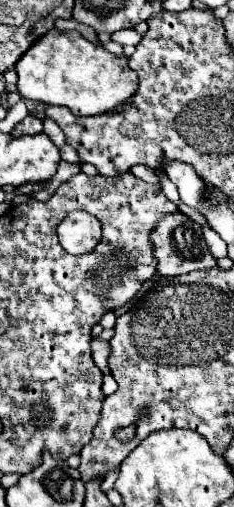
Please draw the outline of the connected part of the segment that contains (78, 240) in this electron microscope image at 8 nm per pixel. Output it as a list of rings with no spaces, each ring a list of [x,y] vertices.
[[[71,212],[57,226],[57,236],[69,254],[89,254],[101,240],[101,222],[87,212]]]

